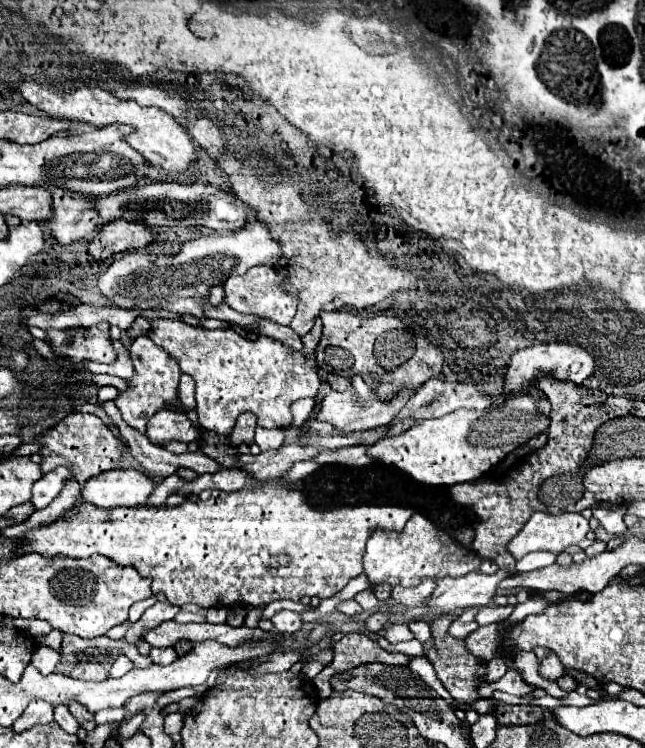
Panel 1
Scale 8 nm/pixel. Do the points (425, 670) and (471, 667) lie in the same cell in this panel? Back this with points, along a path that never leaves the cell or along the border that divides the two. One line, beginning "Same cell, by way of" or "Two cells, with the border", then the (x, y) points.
Two cells, with the border (424, 656), (434, 666), (438, 679), (440, 679), (442, 685), (453, 697), (453, 700)

